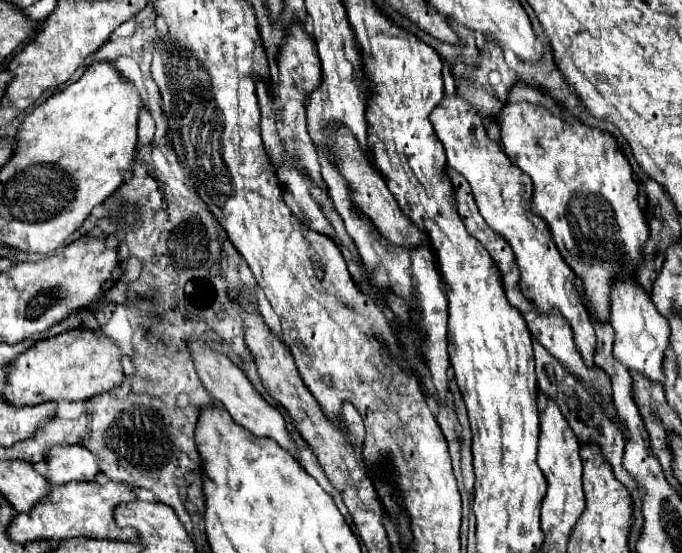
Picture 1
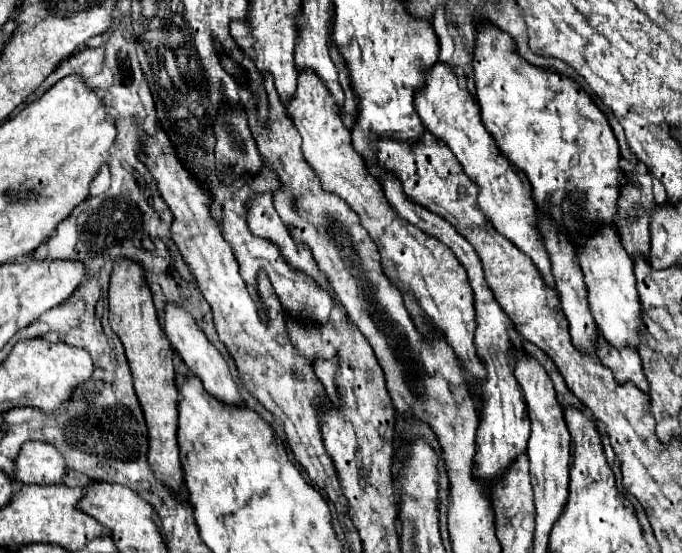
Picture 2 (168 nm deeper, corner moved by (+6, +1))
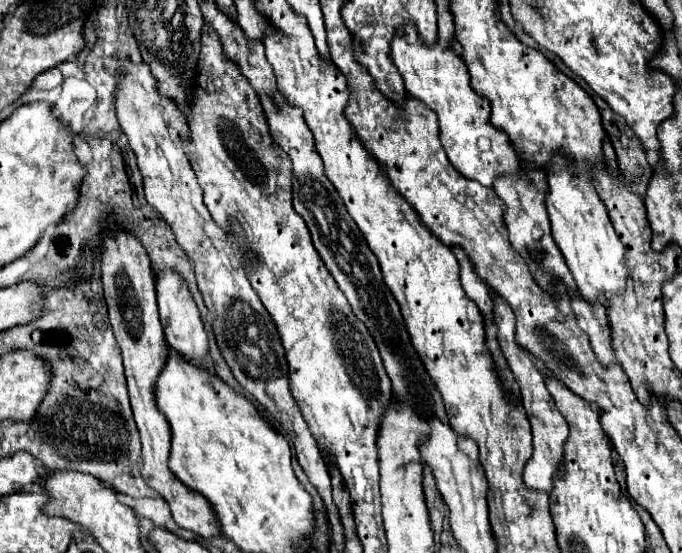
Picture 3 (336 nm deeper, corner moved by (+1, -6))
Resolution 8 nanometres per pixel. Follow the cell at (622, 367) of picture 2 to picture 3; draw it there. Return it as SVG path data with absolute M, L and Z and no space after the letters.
M573 296L571 306L573 306L579 328L585 330L591 340L597 360L601 364L615 364L617 358L611 348L611 334L609 334L609 326L605 318L605 304L601 304L599 300L599 304L591 308L591 304L587 304L587 300L581 300L581 296Z

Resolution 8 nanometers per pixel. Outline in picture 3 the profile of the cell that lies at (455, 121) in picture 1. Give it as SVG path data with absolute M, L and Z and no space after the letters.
M401 28L395 32L395 40L391 42L391 56L403 76L407 92L413 98L423 100L437 114L443 148L451 164L463 176L491 188L499 174L521 174L519 160L507 140L507 134L489 122L491 106L487 104L487 98L471 90L467 66L455 50L443 48L439 42L423 44L415 28Z

